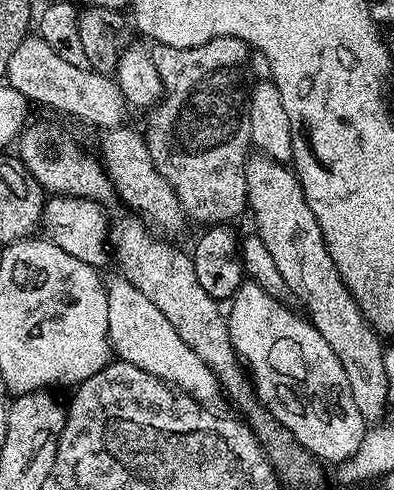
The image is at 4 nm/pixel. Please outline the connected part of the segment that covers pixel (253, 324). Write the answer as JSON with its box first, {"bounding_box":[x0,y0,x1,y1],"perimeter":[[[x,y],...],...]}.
{"bounding_box":[228,280,368,464],"perimeter":[[[253,280],[243,281],[242,287],[235,292],[233,298],[229,299],[228,302],[230,339],[234,345],[235,352],[238,353],[238,357],[242,359],[249,373],[251,382],[254,383],[254,393],[257,394],[258,401],[269,410],[270,415],[273,416],[292,437],[297,439],[297,441],[305,447],[307,452],[314,455],[315,458],[321,460],[323,463],[332,462],[332,464],[339,464],[345,461],[346,458],[352,457],[356,452],[361,440],[364,439],[365,432],[368,429],[368,423],[356,408],[356,400],[352,400],[352,388],[348,384],[348,376],[344,376],[344,368],[340,364],[336,352],[328,346],[328,340],[324,340],[324,336],[316,330],[313,324],[303,317],[297,309],[294,310],[289,310],[289,308],[282,303],[282,300],[268,293],[264,288],[260,288]]]}

